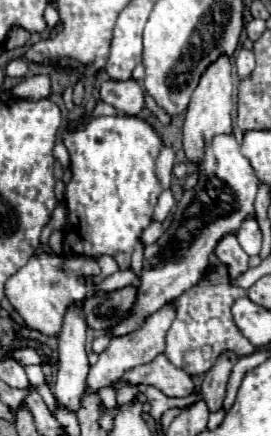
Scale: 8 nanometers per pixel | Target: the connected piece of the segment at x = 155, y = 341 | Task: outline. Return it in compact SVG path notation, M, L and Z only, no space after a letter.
M166 302L160 310L156 310L154 314L150 314L144 324L130 332L130 334L124 334L124 336L116 336L110 340L108 344L108 350L104 350L100 354L100 360L90 368L88 372L88 388L92 392L96 392L98 388L104 388L104 386L110 386L114 384L116 380L120 380L124 376L124 372L128 372L130 368L136 368L136 366L142 366L142 364L148 364L152 362L158 354L164 352L164 344L166 344L166 332L174 320L174 314L176 314L176 304L174 302Z

